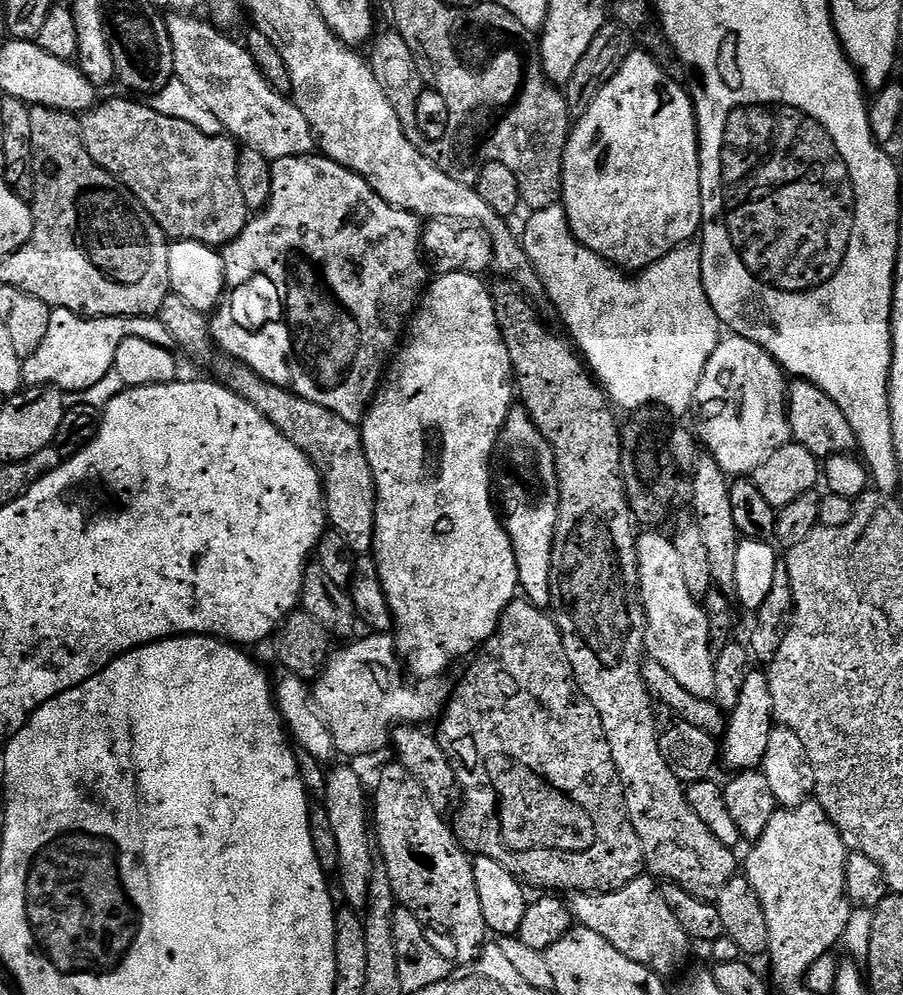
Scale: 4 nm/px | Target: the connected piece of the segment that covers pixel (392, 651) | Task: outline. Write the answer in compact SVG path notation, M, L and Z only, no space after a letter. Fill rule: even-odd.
M367 635L353 639L347 646L340 646L340 649L337 647L325 661L323 671L314 684L314 695L320 713L324 715L324 721L327 722L336 743L336 751L341 757L372 756L384 747L387 749L390 744L390 730L401 724L424 726L429 723L427 720L435 721L443 713L450 699L450 688L443 684L443 679L417 679L415 682L411 679L404 680L406 668L397 653L396 641L391 635Z

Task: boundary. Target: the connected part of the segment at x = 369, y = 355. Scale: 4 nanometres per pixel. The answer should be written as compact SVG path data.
M309 154L306 156L291 156L290 158L282 158L281 160L272 161L272 193L270 194L270 202L263 212L253 215L249 219L248 224L242 230L242 234L238 234L238 238L234 238L223 249L224 258L224 282L226 291L220 307L216 309L210 320L210 331L212 339L218 345L219 351L225 356L232 357L233 360L240 360L246 366L250 366L250 370L254 370L266 382L270 382L279 388L286 388L289 392L293 392L295 396L306 398L306 402L314 402L318 406L326 406L326 410L330 410L334 414L338 414L342 418L346 418L346 422L359 425L363 421L364 416L368 413L368 405L372 403L385 375L386 369L389 367L390 361L393 359L394 353L401 347L402 339L400 335L405 335L406 329L409 327L410 321L413 319L414 313L430 284L430 268L426 263L425 257L422 255L422 220L414 212L407 212L401 208L390 206L390 202L386 202L381 198L375 190L368 185L366 178L359 176L357 172L351 172L346 166L342 166L338 162L328 159L323 154Z

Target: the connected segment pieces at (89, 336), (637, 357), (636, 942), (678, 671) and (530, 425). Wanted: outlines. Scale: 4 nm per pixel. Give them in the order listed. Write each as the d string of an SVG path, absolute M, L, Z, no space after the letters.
M53 308L50 330L46 330L46 338L42 342L42 346L38 346L38 350L34 350L34 354L30 354L30 358L23 360L24 383L28 388L43 388L45 386L59 388L65 394L84 392L94 386L96 382L101 382L109 371L115 369L118 346L122 346L122 342L126 342L126 338L142 338L146 342L154 342L154 346L176 348L174 338L170 338L170 330L166 330L166 326L162 326L162 322L158 318L145 318L143 316L89 318L74 314L70 310Z
M560 204L532 212L529 217L522 231L524 253L540 276L543 295L552 299L557 314L568 327L567 335L582 353L607 399L617 409L639 410L655 406L660 410L665 408L672 416L684 416L687 412L689 415L696 402L698 382L706 370L706 362L710 362L710 354L714 354L722 339L722 325L704 289L701 249L689 242L631 276L574 238L568 215Z
M641 874L613 892L573 895L570 907L579 927L602 934L602 938L606 938L614 950L646 966L651 972L657 972L662 978L668 978L671 972L678 971L688 956L689 936L663 900L661 885L651 875Z
M644 530L636 541L636 565L640 575L640 597L644 600L644 642L651 659L662 662L670 675L690 694L703 700L715 697L713 649L709 648L710 626L705 605L686 586L678 550L660 530Z
M522 406L513 407L504 429L500 431L498 464L499 460L504 472L495 473L494 484L498 489L502 523L512 539L512 549L520 571L520 588L533 604L544 606L547 605L548 595L551 597L554 592L552 547L560 513L560 487L554 450L532 421L532 415Z

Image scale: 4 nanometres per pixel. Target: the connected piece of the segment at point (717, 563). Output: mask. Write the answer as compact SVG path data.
M707 454L696 457L696 463L691 469L692 475L692 512L694 523L702 530L702 539L706 542L706 551L710 554L710 574L713 585L728 590L736 583L734 578L734 561L738 559L738 546L741 542L740 531L734 526L734 514L730 507L730 477Z

